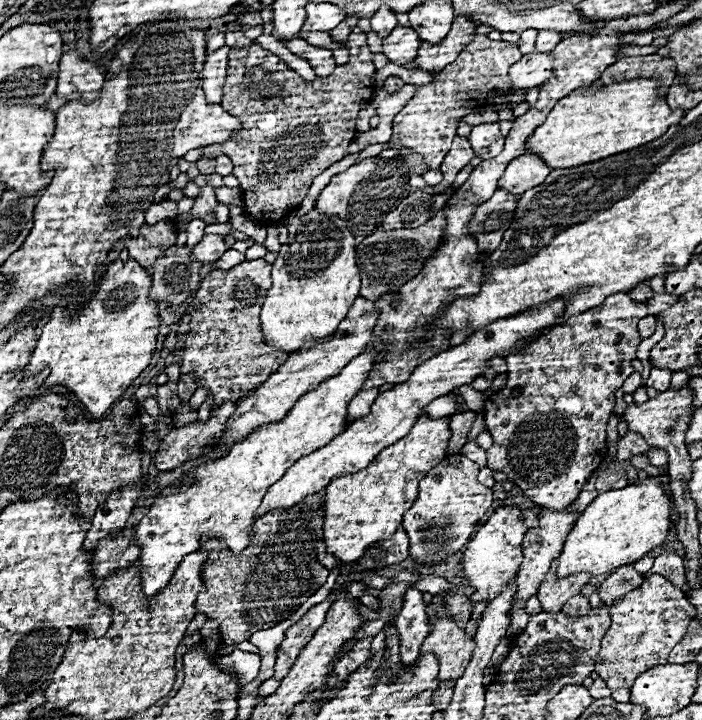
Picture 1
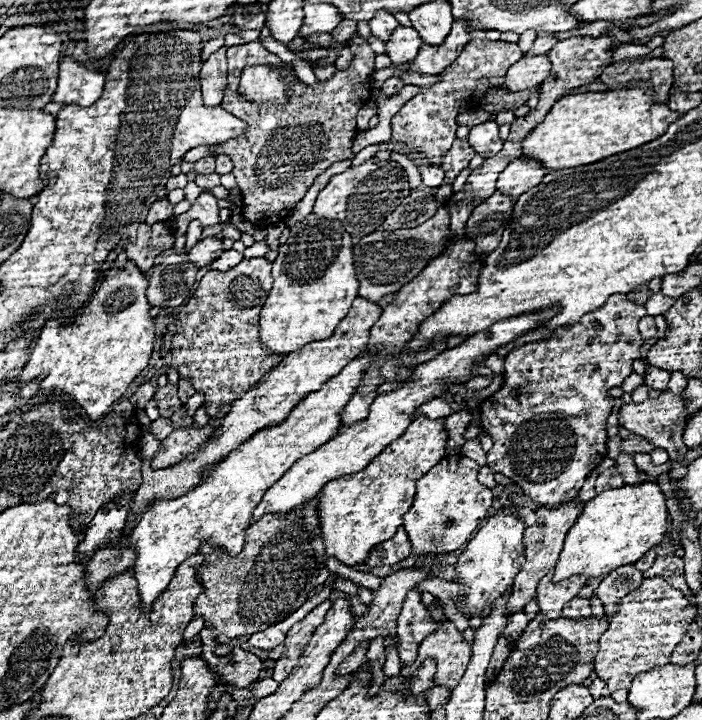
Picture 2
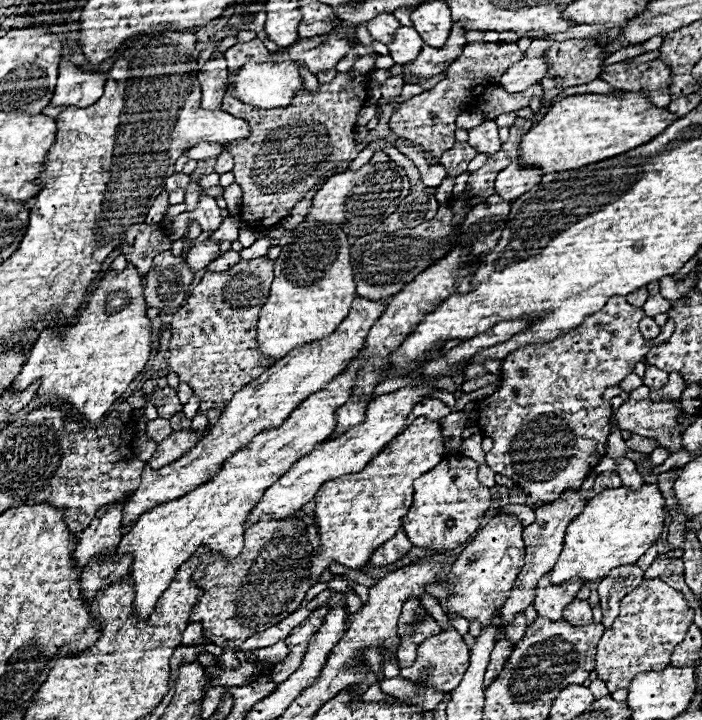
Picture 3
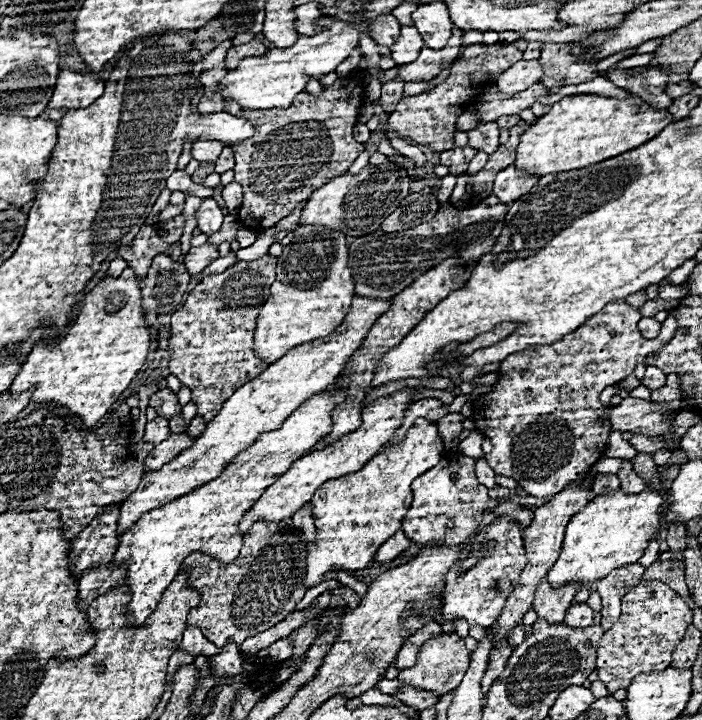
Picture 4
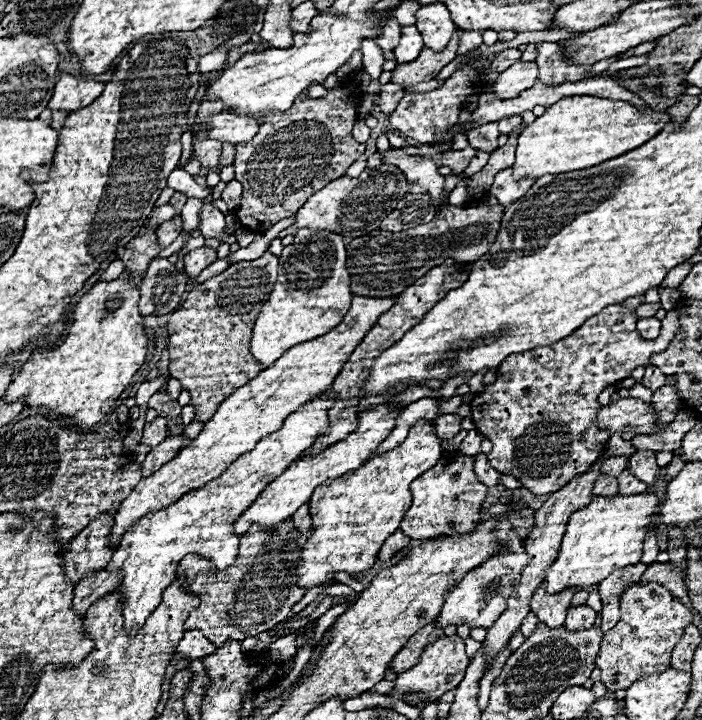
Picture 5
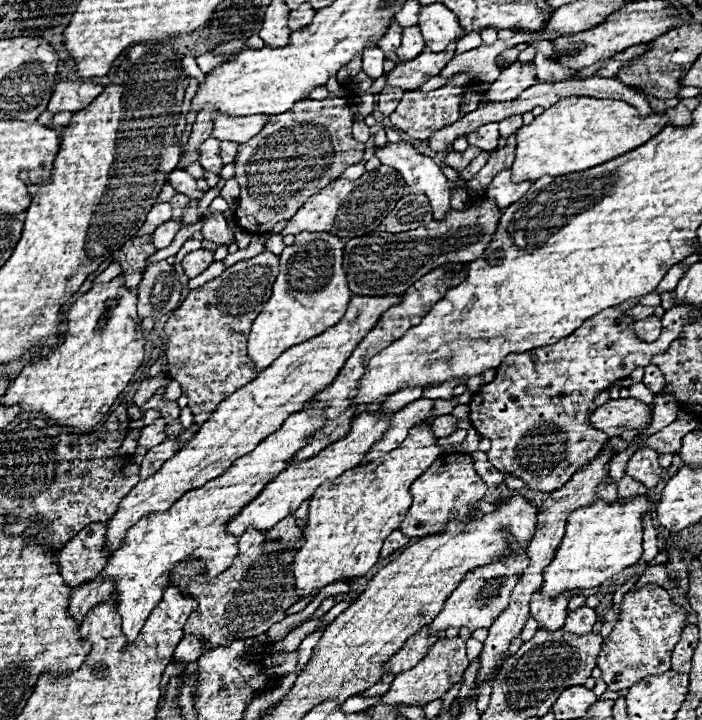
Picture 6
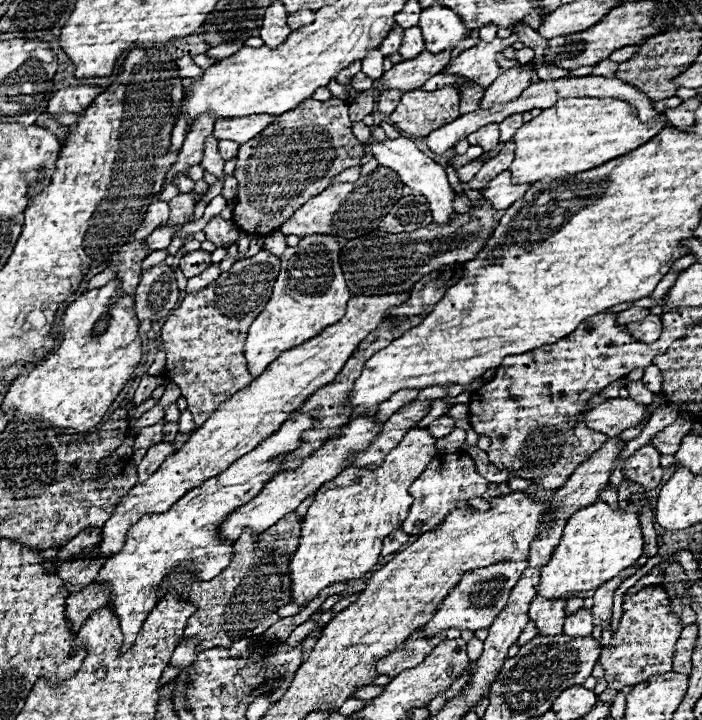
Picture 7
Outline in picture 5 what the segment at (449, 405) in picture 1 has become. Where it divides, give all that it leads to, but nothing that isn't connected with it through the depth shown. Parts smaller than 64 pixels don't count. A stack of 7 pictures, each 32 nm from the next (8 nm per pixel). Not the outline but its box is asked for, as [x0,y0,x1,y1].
[374,398,440,456]

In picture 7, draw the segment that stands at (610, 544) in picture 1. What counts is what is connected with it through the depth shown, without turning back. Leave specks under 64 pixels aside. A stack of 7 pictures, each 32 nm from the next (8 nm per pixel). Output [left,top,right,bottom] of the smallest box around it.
[538,500,644,600]

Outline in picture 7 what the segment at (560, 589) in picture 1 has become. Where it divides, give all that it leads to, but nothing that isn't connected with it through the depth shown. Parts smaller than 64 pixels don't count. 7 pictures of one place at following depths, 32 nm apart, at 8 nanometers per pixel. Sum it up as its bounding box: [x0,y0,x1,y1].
[530,596,566,636]

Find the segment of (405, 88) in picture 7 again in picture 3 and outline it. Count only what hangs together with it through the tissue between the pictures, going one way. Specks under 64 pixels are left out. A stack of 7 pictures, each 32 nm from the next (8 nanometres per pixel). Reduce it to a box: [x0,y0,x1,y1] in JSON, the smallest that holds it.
[404,24,466,78]

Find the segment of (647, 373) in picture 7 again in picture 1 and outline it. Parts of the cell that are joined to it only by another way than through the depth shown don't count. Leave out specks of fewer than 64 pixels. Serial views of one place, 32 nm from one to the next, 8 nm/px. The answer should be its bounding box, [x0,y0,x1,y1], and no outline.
[648,368,672,392]

